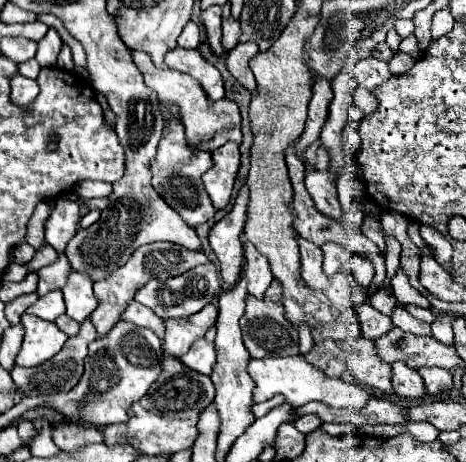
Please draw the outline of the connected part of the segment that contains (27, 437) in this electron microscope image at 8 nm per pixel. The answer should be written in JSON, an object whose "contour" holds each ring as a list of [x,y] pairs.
{"contour":[[[19,422],[17,430],[19,430],[19,436],[25,440],[25,444],[29,444],[37,436],[37,430],[35,430],[35,426],[31,422]]]}

